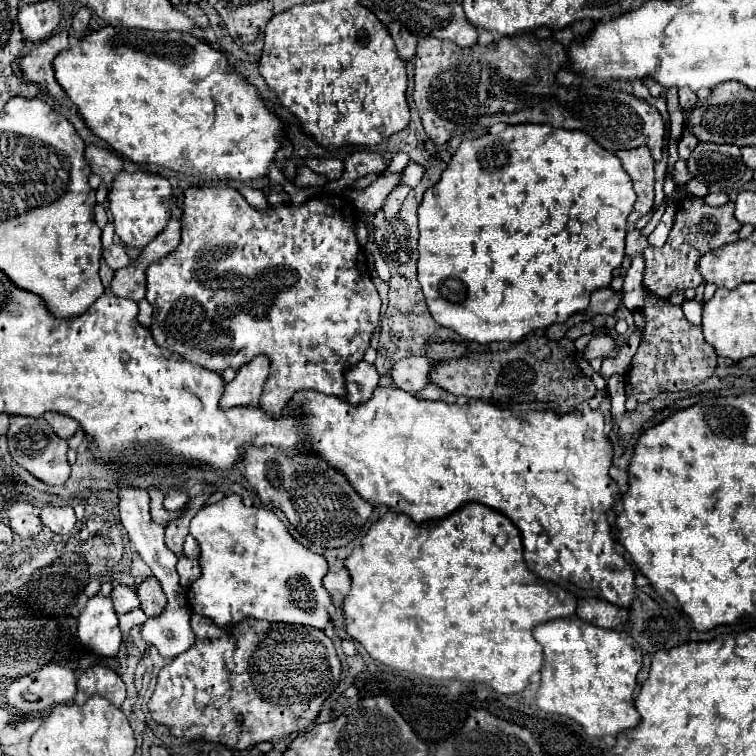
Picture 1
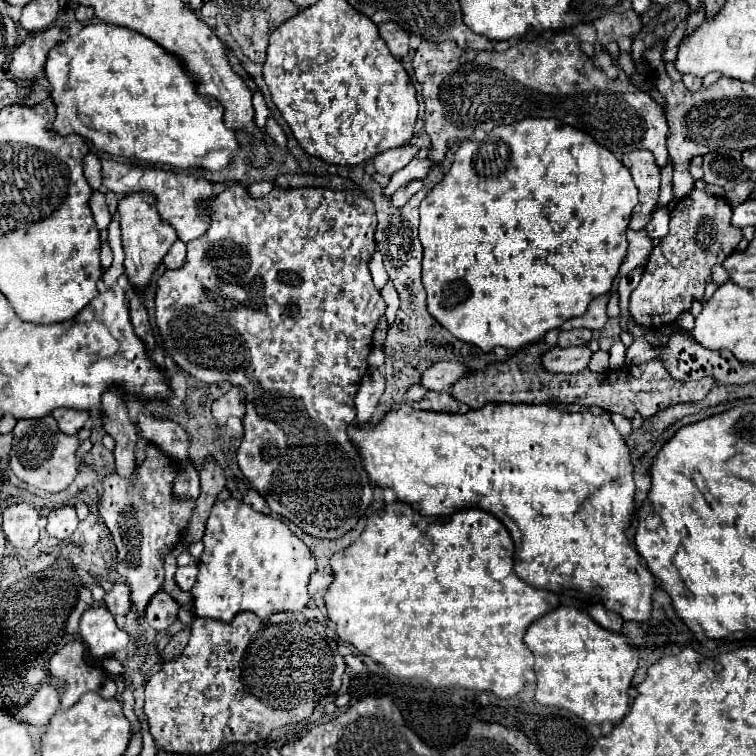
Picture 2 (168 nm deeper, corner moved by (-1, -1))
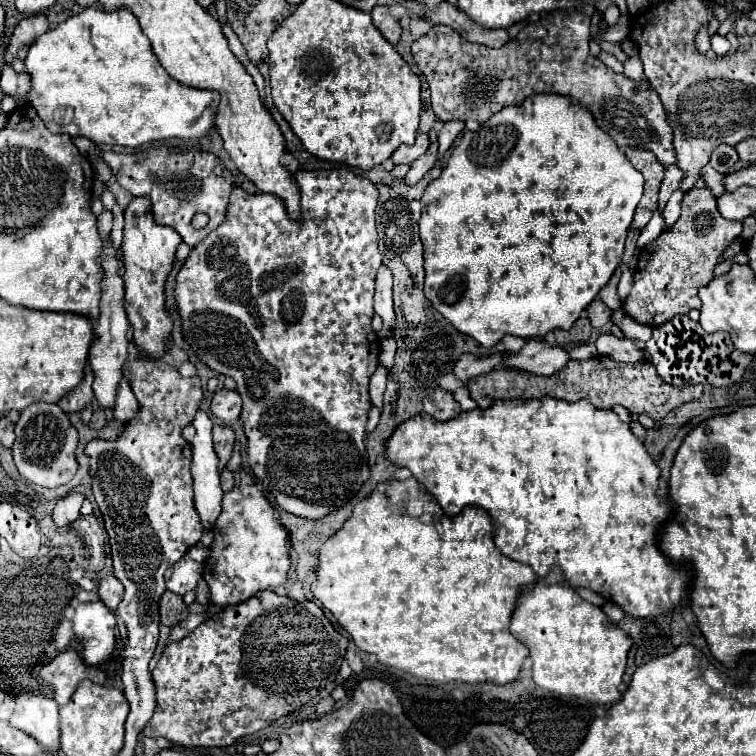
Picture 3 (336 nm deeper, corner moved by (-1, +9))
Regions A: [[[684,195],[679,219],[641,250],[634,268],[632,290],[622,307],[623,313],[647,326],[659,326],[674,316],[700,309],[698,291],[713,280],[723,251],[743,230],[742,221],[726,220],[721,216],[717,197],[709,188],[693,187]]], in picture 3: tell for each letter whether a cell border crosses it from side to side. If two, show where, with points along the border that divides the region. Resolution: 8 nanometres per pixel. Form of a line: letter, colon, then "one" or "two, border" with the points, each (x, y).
A: one

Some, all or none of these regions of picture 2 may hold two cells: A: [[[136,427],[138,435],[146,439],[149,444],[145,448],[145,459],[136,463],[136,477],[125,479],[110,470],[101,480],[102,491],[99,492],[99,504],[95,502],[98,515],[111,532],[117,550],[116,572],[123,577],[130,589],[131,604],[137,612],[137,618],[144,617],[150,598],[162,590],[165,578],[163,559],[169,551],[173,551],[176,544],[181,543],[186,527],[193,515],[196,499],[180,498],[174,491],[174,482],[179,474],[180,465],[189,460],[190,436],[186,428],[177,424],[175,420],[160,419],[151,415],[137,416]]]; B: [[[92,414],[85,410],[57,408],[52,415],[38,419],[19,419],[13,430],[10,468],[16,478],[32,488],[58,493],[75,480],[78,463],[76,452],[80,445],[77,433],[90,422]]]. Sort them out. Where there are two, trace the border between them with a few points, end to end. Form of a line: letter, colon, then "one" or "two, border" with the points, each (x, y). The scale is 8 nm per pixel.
A: two, border (150, 443), (153, 442), (162, 451), (168, 453), (181, 463)
B: two, border (52, 415), (62, 431), (67, 434), (76, 435)

